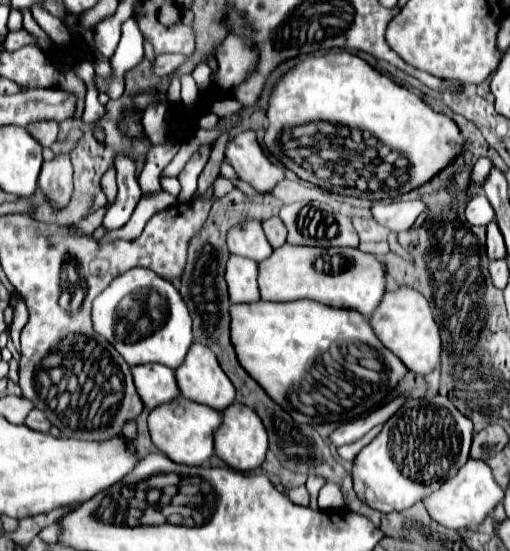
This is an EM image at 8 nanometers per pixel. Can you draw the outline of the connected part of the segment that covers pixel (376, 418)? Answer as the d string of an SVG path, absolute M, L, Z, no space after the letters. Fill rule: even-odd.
M395 399L395 401L383 405L383 407L377 409L377 411L370 411L367 417L360 417L359 419L355 419L355 421L347 421L345 425L337 427L337 429L331 433L329 443L335 445L335 447L341 447L341 445L345 445L345 443L353 443L353 441L361 439L361 437L363 437L367 431L371 431L375 425L385 423L385 421L399 409L401 403L403 403L403 399Z

